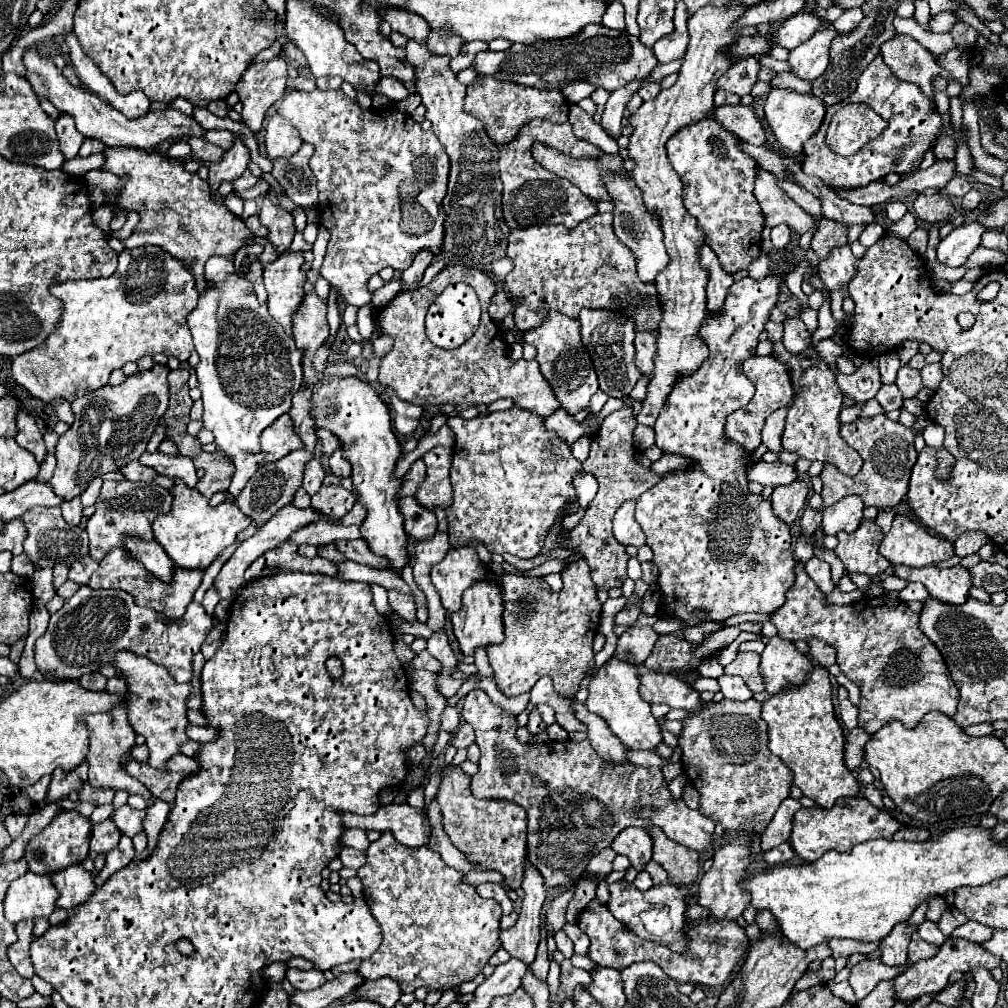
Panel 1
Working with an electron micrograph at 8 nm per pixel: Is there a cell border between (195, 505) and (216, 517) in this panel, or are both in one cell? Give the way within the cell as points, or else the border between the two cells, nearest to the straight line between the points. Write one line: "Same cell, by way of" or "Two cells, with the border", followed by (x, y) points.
Same cell, by way of (205, 514)

